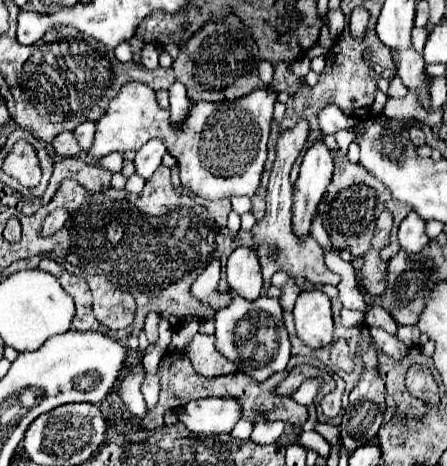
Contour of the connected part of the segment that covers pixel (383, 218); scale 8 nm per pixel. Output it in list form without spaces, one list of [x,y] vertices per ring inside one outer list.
[[[382,211],[382,215],[376,221],[374,237],[390,237],[390,231],[392,231],[392,213],[390,211]]]

